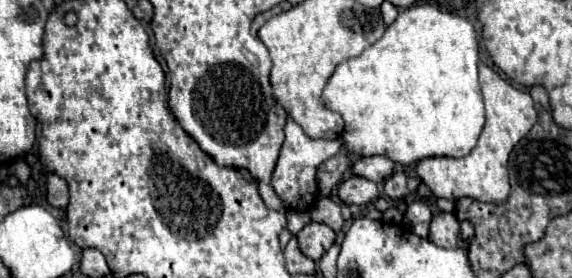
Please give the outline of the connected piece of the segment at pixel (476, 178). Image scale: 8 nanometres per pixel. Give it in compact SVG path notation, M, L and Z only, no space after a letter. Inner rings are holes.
M480 63L478 75L480 75L480 87L482 87L484 105L486 105L486 125L478 139L478 145L466 157L460 157L460 159L454 159L454 157L422 159L416 165L416 173L436 197L444 197L452 201L460 197L472 197L486 203L500 203L510 193L508 155L514 149L514 145L534 127L536 109L529 92L512 87L488 65Z

